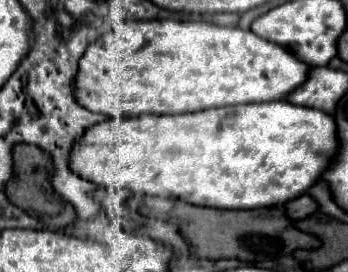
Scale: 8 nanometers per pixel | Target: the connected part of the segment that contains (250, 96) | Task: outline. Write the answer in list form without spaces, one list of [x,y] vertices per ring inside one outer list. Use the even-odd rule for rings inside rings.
[[[177,20],[127,22],[87,48],[79,60],[75,98],[91,112],[109,118],[189,114],[219,106],[285,100],[307,80],[307,68],[279,44],[241,28]]]

